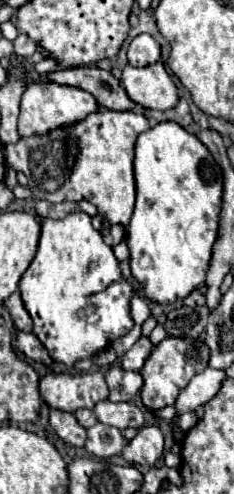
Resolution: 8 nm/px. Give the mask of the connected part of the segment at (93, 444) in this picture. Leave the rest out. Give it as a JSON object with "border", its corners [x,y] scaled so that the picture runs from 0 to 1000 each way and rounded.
{"border":[[[406,856],[389,868],[372,868],[372,897],[363,909],[432,929],[509,921],[534,905],[534,889],[517,881],[509,868],[440,860],[440,856]]]}

